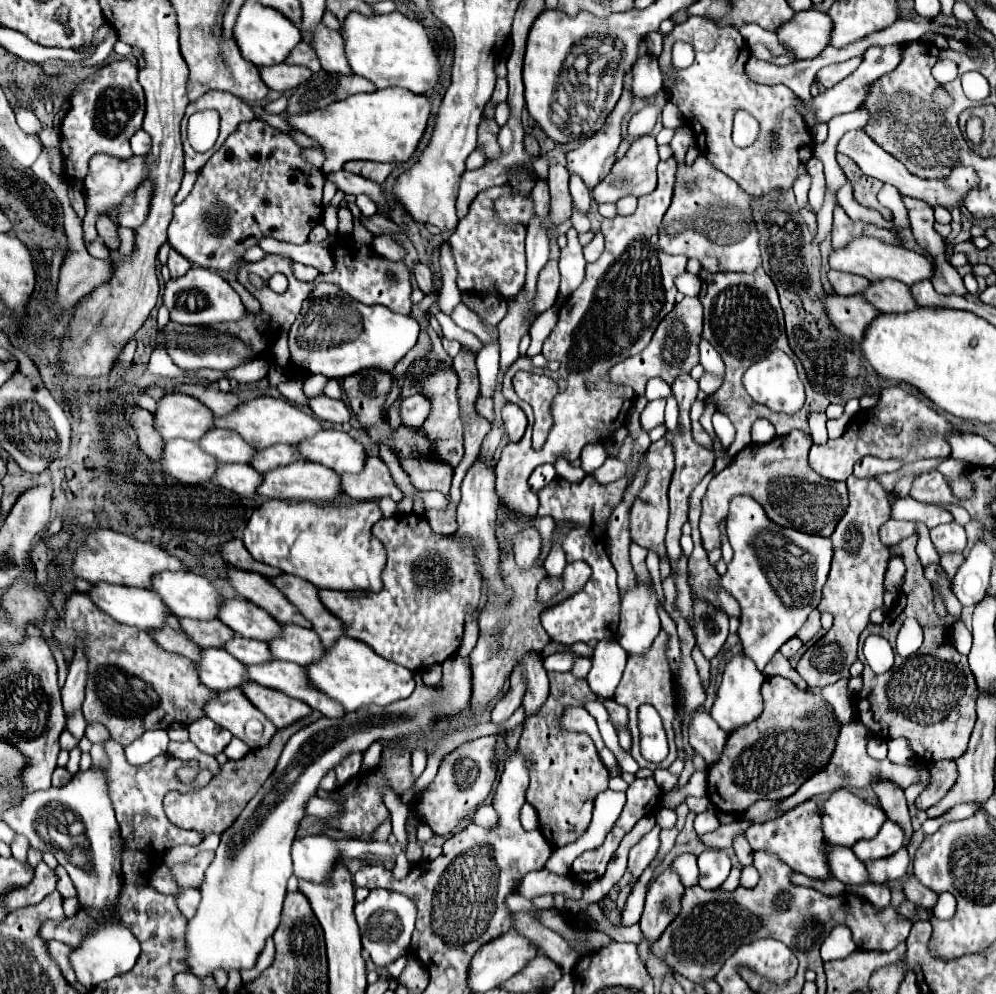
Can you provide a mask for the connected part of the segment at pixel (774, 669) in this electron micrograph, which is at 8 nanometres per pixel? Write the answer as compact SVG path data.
M777 652L777 655L774 655L772 660L765 667L765 671L763 671L763 675L765 677L771 677L771 675L783 675L783 677L787 677L787 679L791 679L799 689L807 689L807 683L799 677L799 673L789 665L789 661L780 653Z

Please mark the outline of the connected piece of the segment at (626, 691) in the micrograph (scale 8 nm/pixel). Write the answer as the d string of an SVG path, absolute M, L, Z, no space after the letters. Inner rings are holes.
M661 631L653 645L649 647L649 651L645 651L643 655L629 655L627 659L627 667L623 671L623 679L615 691L615 701L619 701L621 705L625 705L629 709L629 731L633 735L633 749L631 749L631 755L633 759L639 763L639 767L649 767L650 770L656 769L668 769L671 764L677 759L677 747L675 747L675 741L673 741L673 729L671 729L671 721L673 721L673 715L675 715L675 709L677 709L677 689L675 689L675 679L671 675L671 669L669 669L669 663L667 663L667 657L665 657L665 643L667 643L667 633ZM641 703L651 703L657 713L661 715L663 719L663 727L667 731L667 739L669 739L669 755L667 759L661 763L652 763L647 761L643 755L641 755L641 749L639 749L639 719L637 719L637 709Z

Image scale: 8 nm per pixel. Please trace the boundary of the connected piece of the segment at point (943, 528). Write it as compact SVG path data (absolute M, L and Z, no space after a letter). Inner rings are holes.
M955 521L931 529L930 537L939 553L941 551L963 551L967 545L967 535L965 535L963 525Z

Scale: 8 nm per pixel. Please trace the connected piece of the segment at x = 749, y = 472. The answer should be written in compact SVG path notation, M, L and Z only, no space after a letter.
M791 431L785 437L775 437L775 441L757 445L749 443L741 449L731 463L713 477L703 497L703 513L701 513L701 539L707 551L721 547L723 533L721 521L725 521L729 511L729 501L735 495L753 497L767 513L771 521L781 527L793 527L803 533L831 537L835 525L847 511L847 485L835 483L819 477L807 465L807 449L813 445L811 435L803 431Z

